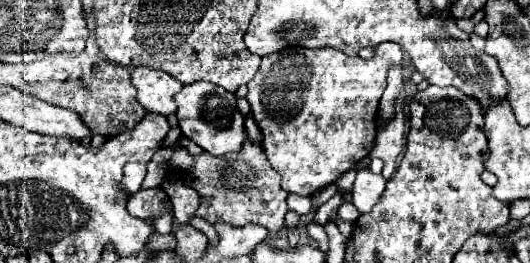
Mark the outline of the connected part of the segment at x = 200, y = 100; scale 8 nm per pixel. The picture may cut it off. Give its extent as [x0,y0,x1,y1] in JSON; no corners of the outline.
[175,82,245,156]

